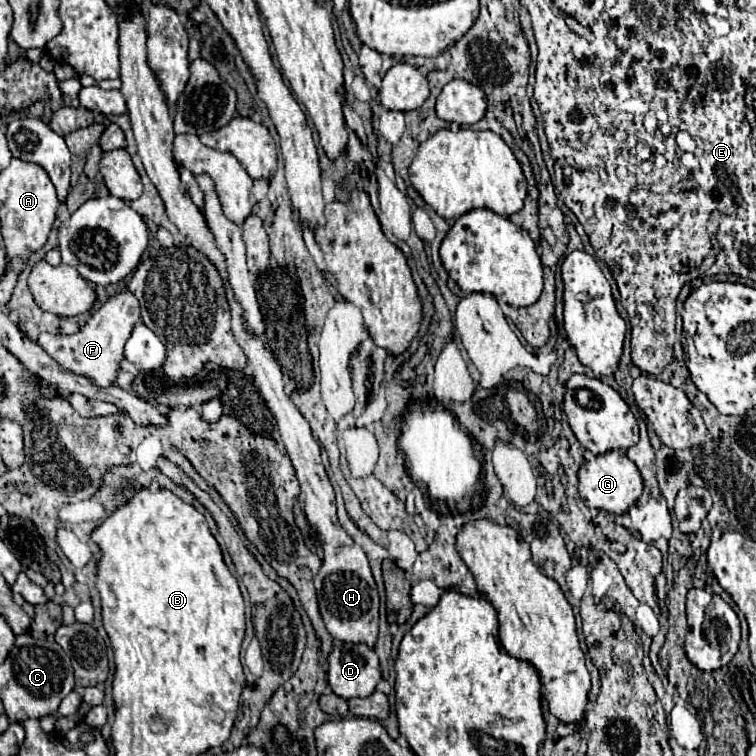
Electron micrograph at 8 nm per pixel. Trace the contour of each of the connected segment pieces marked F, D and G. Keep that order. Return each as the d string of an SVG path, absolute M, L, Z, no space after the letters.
M120 292L110 298L88 322L86 326L70 336L58 336L42 332L38 344L68 372L88 378L98 388L110 388L116 382L120 362L124 360L124 344L130 338L134 324L140 322L138 300L130 292Z
M336 640L328 656L328 666L328 684L334 694L344 700L370 696L382 678L378 656L366 644Z
M610 450L592 460L584 460L578 472L578 494L588 508L598 508L614 514L624 514L642 494L642 478L636 464L622 452Z

